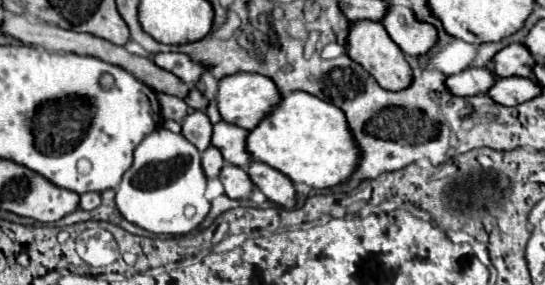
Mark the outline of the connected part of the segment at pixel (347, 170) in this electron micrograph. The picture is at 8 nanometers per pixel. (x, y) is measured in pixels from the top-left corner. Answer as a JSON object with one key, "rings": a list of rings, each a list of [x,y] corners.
{"rings":[[[304,91],[280,97],[280,103],[248,131],[246,151],[252,159],[262,161],[290,177],[292,183],[304,183],[314,189],[328,189],[346,181],[360,161],[360,153],[344,113]]]}

